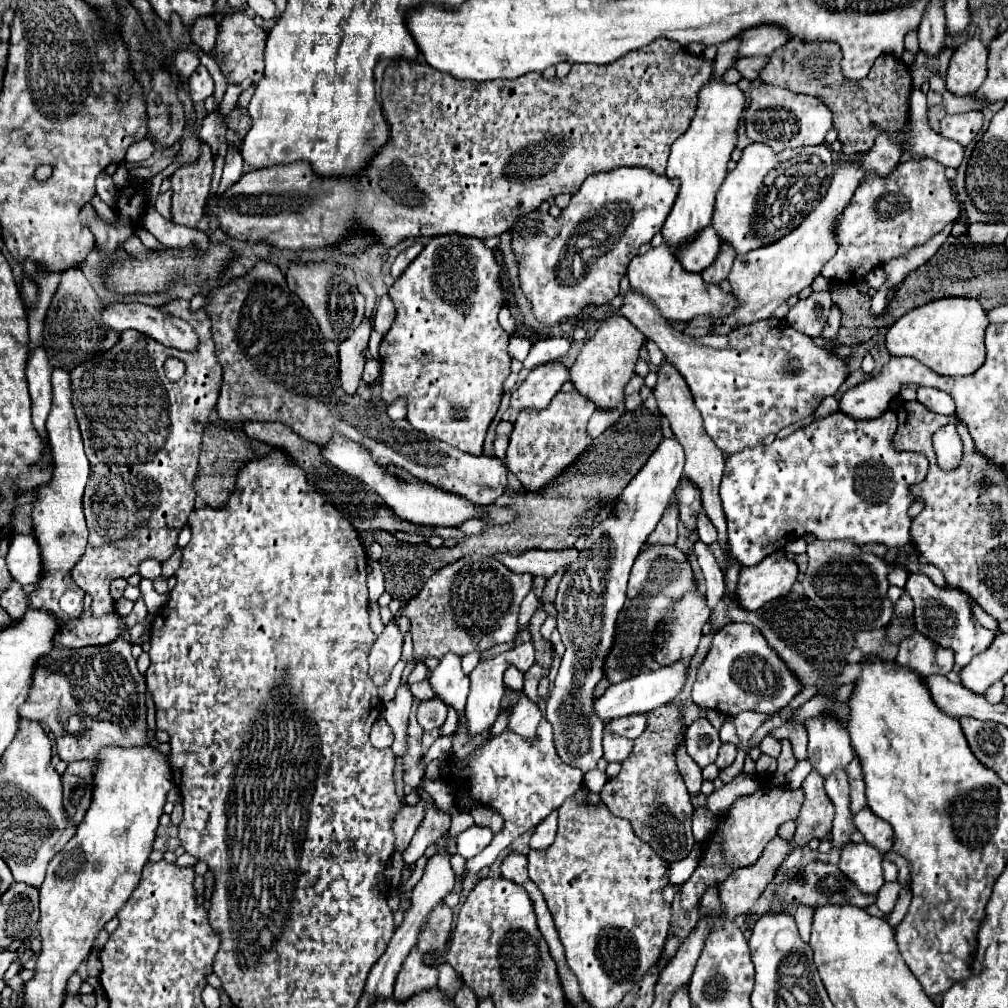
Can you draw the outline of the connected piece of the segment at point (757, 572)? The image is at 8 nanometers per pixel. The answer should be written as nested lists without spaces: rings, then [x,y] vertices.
[[[782,552],[766,556],[750,570],[740,570],[736,584],[736,600],[744,610],[758,610],[766,602],[786,596],[796,582],[798,566]]]

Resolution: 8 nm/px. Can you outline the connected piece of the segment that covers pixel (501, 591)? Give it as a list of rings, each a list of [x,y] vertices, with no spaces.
[[[464,556],[434,572],[420,594],[412,598],[402,612],[410,618],[414,660],[442,658],[446,650],[468,654],[472,650],[486,652],[518,636],[518,608],[532,588],[530,574],[516,574],[492,556]]]

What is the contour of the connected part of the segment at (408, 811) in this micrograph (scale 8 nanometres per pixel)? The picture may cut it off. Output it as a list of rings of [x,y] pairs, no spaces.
[[[418,800],[414,806],[408,806],[408,804],[400,806],[400,810],[394,816],[394,824],[392,824],[394,850],[396,852],[404,852],[410,846],[412,836],[418,830],[420,822],[424,820],[424,816],[426,816],[424,800]]]

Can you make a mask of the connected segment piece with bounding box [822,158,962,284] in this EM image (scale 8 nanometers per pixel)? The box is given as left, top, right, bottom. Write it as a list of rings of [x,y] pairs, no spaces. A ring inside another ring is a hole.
[[[910,158],[888,178],[866,178],[838,220],[836,234],[840,248],[824,266],[822,276],[858,284],[870,270],[908,254],[914,246],[926,244],[948,222],[956,220],[962,204],[954,196],[952,182],[946,178],[944,170],[946,166],[932,158]]]

